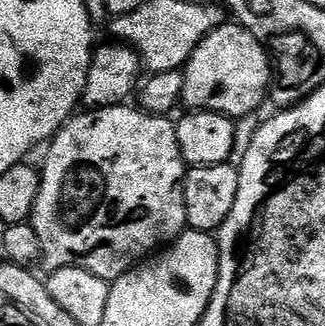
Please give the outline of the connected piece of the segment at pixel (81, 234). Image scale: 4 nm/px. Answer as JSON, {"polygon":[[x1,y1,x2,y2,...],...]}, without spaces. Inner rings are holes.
{"polygon":[[128,103,117,104,113,108,98,108,85,110,65,121,60,132,53,137,48,145,49,153,45,156,45,165,40,165,41,185,39,198,35,198,31,223,35,234,39,234,41,247,41,264,46,269,54,268,82,268,91,274,107,281,118,280,124,272,136,269,150,254,156,253,162,246,168,245,186,231,185,203,183,202,183,186,187,165,181,156,177,129,169,116,152,116,150,112,141,111,140,107,129,108]]}

